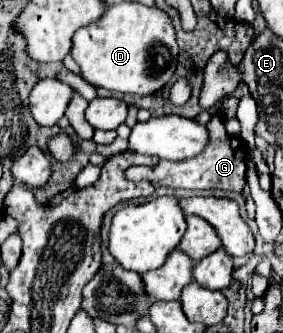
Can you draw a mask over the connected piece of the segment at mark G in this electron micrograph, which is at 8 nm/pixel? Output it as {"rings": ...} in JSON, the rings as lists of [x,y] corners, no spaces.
{"rings":[[[214,115],[210,121],[210,143],[202,155],[186,161],[160,161],[154,167],[130,167],[126,171],[128,179],[146,179],[150,183],[176,187],[176,189],[224,189],[240,193],[246,183],[246,157],[248,149],[242,139],[226,133],[222,117]]]}

